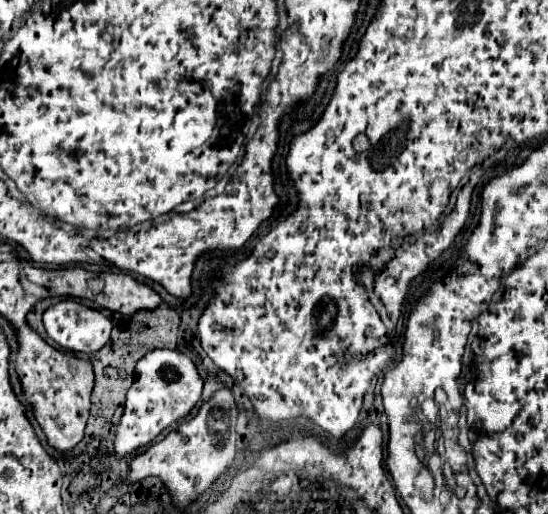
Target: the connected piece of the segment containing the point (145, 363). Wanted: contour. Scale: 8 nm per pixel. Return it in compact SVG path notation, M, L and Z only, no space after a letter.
M151 351L137 363L135 371L137 379L127 393L125 413L121 417L115 437L115 453L119 459L127 457L133 449L145 443L151 443L165 427L169 427L177 419L183 419L197 405L203 389L203 380L199 377L193 361L179 351Z

